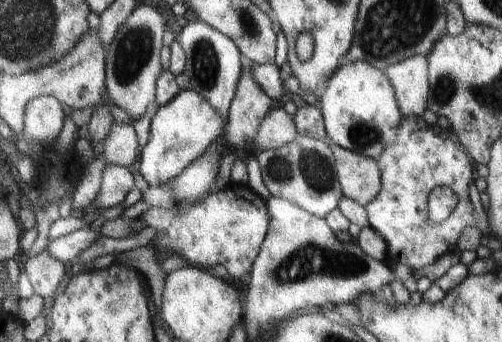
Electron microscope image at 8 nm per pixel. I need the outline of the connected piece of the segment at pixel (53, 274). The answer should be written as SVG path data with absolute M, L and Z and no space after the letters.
M47 249L27 259L25 269L35 295L39 295L46 302L55 297L61 281L67 275L65 265L51 257Z

